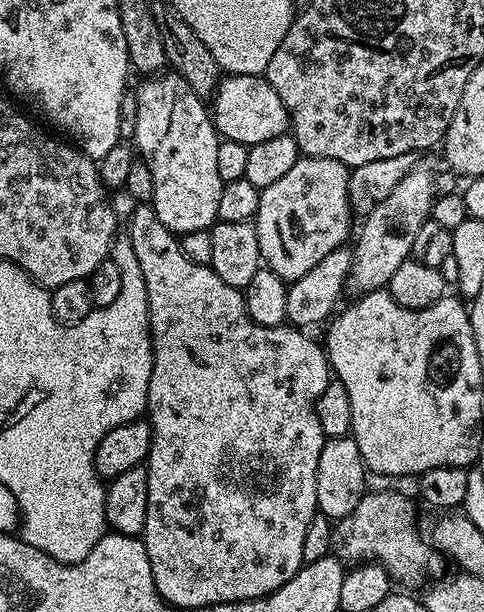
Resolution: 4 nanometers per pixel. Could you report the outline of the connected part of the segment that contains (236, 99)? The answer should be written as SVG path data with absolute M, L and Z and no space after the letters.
M225 74L210 100L210 114L223 138L244 143L249 148L258 145L258 141L270 141L270 137L286 135L290 131L288 111L282 105L282 97L274 93L267 79L258 75Z

